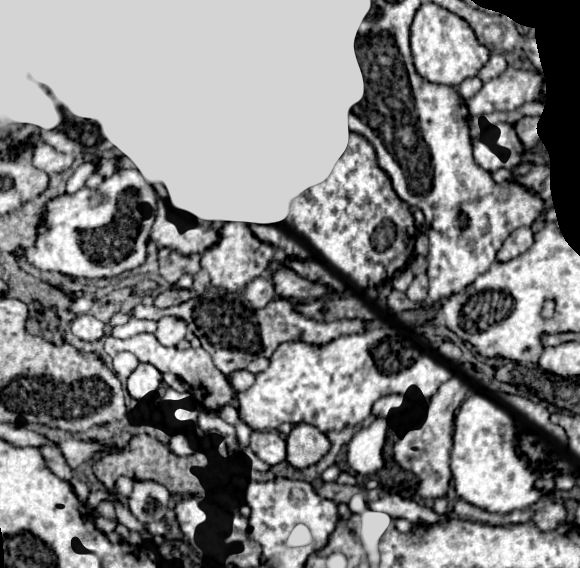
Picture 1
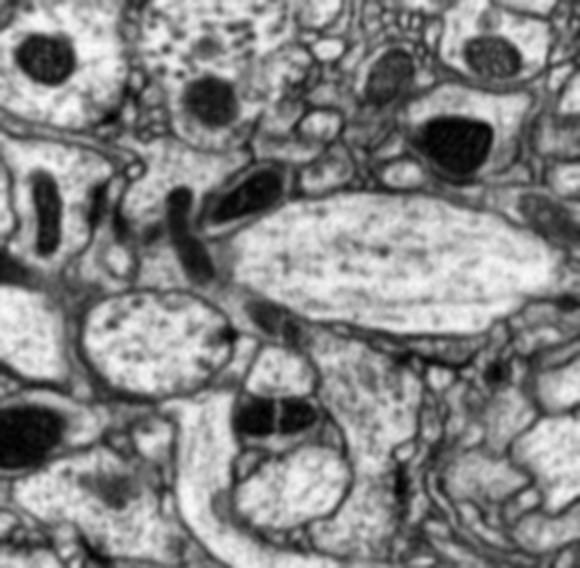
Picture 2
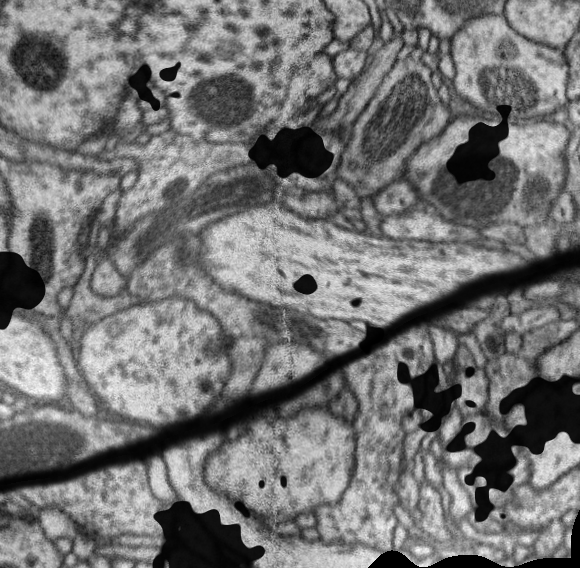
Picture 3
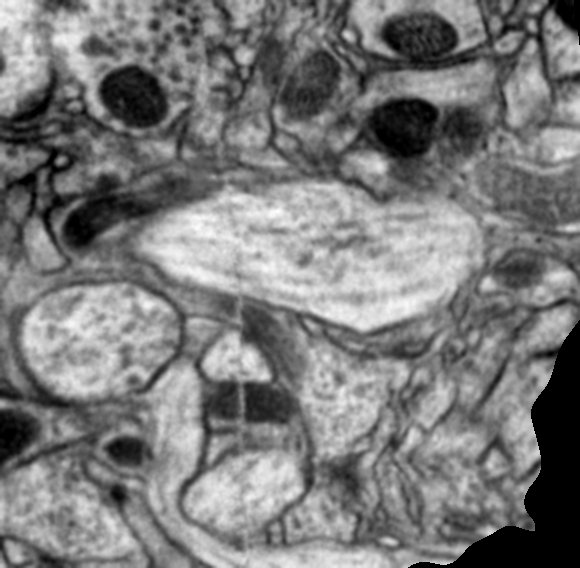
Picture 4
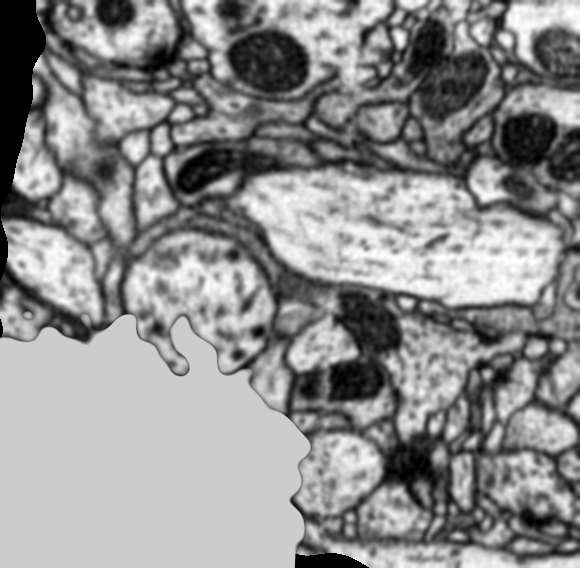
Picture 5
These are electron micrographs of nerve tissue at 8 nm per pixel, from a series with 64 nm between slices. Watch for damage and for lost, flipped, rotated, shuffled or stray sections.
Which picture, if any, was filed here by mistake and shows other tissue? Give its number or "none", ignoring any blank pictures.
1

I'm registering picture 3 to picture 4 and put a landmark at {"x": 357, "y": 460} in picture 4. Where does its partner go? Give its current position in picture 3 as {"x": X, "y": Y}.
{"x": 401, "y": 445}

